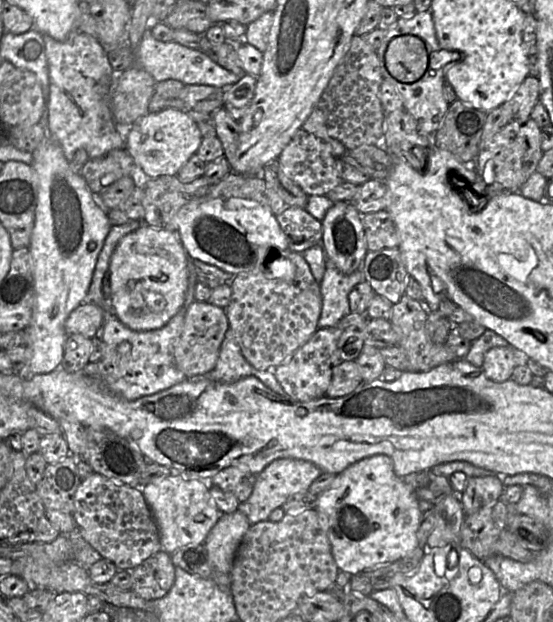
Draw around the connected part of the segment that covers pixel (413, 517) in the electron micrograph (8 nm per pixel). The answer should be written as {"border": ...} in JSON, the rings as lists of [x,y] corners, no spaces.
{"border":[[[374,455],[348,466],[337,475],[333,486],[318,495],[316,510],[338,569],[352,575],[406,558],[419,546],[417,531],[422,516],[419,499],[404,480],[396,475],[393,460],[387,455]]]}

